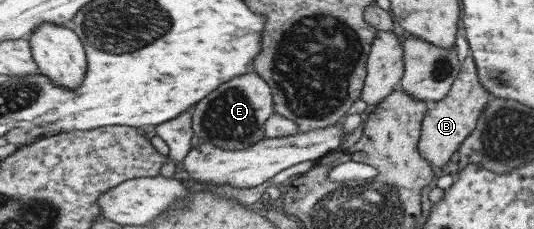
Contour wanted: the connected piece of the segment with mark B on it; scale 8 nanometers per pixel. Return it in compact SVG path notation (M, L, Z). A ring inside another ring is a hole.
M468 54L460 62L460 70L451 84L448 94L437 103L427 106L422 121L422 138L418 141L418 154L433 166L444 167L449 163L453 152L467 138L486 107L489 94L479 84L472 55Z

